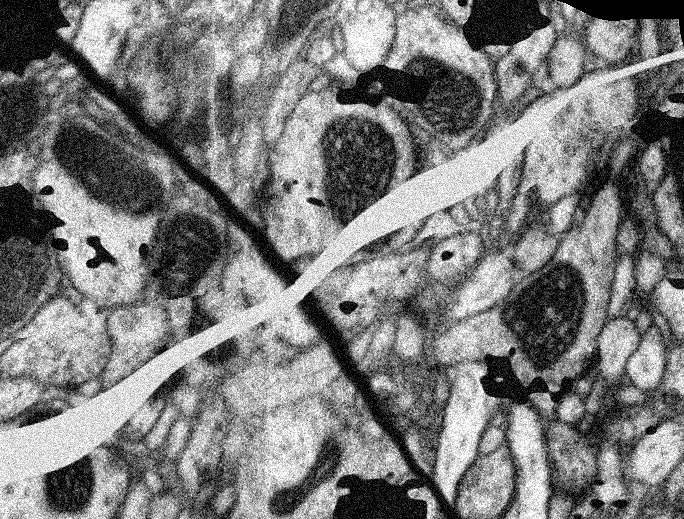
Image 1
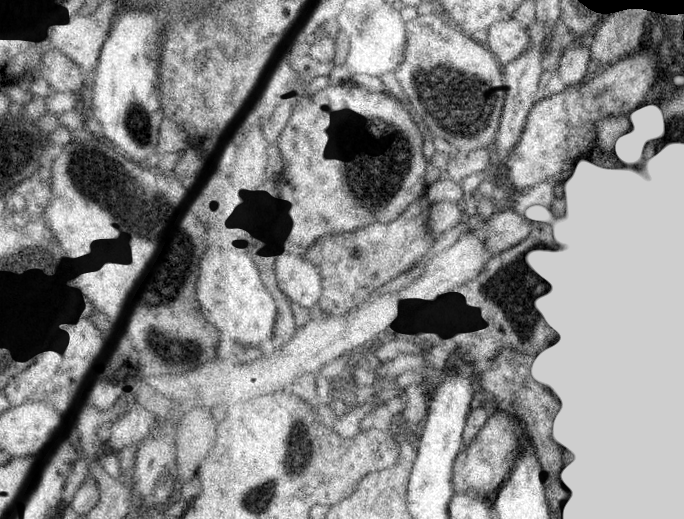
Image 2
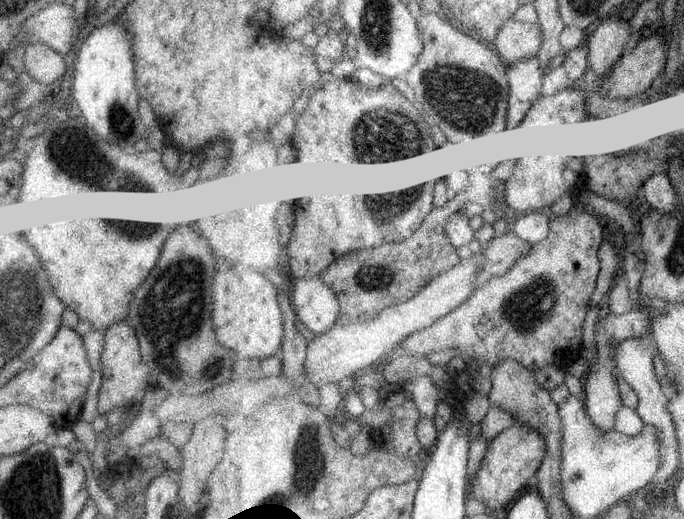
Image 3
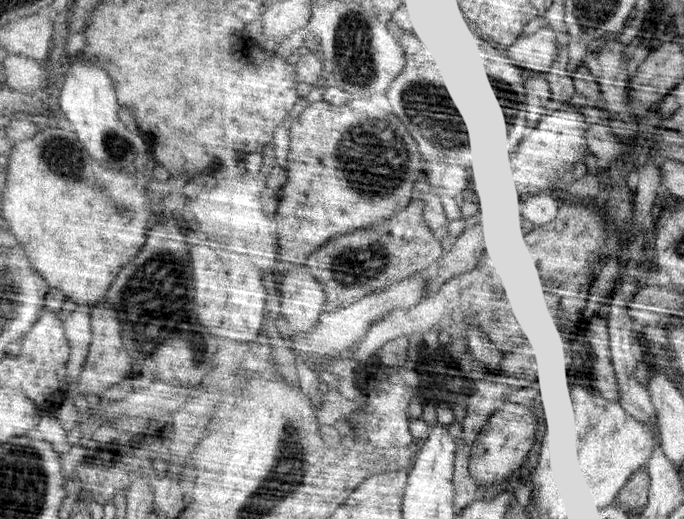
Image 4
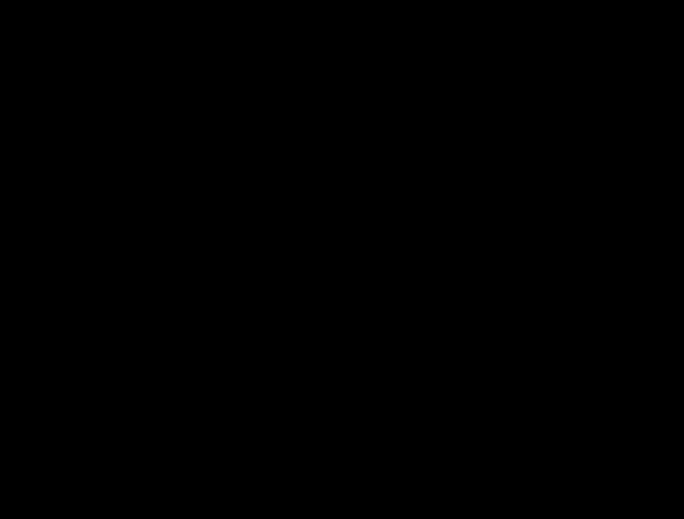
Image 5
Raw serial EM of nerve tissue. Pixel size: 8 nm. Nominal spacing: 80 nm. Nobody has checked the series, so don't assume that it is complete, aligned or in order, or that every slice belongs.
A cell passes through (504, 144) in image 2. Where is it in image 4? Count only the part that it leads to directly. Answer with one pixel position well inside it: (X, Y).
(539, 92)

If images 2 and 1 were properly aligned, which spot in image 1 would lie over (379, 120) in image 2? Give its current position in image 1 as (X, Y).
(367, 120)

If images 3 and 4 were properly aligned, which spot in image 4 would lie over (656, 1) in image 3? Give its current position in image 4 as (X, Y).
(661, 14)

